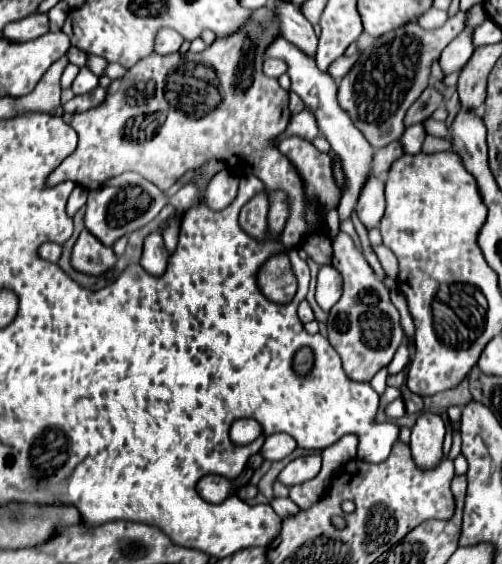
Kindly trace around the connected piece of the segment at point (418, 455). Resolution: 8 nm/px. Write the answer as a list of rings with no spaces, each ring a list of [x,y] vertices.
[[[423,412],[415,426],[411,428],[411,454],[417,466],[433,468],[443,458],[443,438],[445,438],[445,422],[439,414]]]

